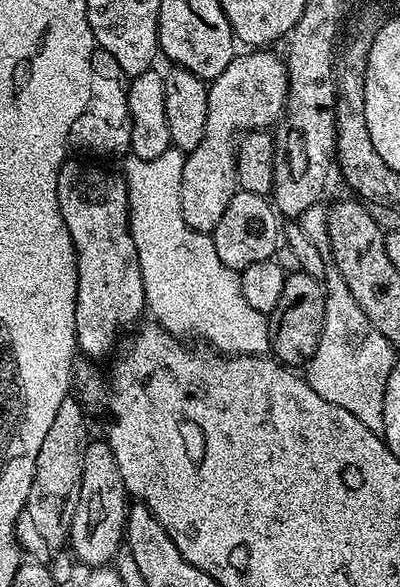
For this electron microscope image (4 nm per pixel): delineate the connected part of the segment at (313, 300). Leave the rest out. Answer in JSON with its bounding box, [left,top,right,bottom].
[268,269,328,366]

